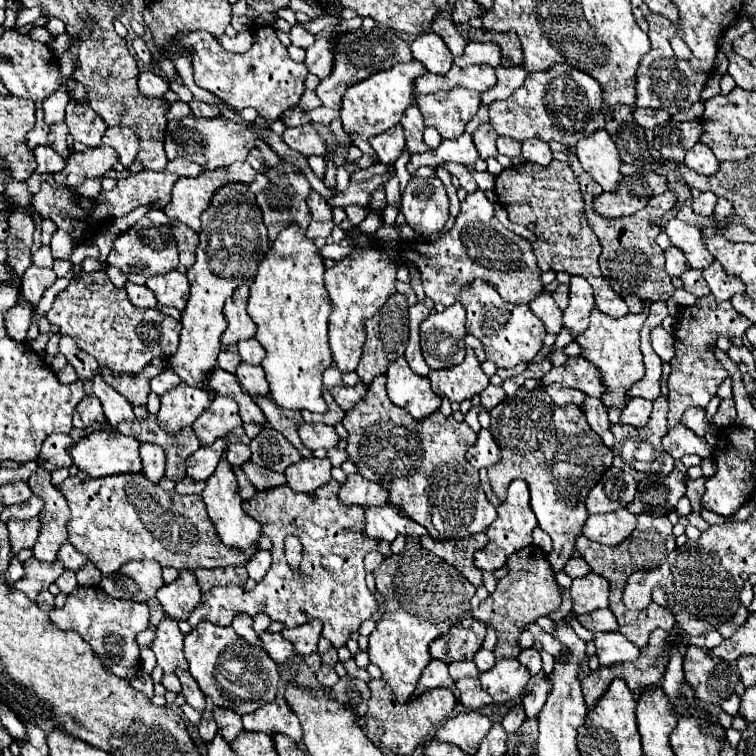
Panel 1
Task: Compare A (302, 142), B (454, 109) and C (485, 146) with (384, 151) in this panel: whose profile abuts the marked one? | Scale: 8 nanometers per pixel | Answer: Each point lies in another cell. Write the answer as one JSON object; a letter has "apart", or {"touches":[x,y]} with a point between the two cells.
{"A":"apart","B":"apart","C":"apart"}

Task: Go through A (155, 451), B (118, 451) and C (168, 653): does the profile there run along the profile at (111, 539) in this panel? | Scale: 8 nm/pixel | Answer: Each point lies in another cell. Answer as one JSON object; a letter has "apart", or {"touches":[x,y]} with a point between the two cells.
{"A":{"touches":[148,478]},"B":{"touches":[108,475]},"C":"apart"}

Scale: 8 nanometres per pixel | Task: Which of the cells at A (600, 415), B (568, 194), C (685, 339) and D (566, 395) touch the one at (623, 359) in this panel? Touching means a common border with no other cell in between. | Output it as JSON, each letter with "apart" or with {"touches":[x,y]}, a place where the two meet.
{"A":{"touches":[603,404]},"B":{"touches":[609,315]},"C":"apart","D":"apart"}

